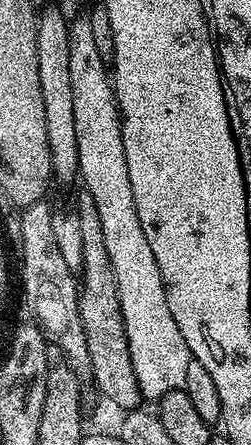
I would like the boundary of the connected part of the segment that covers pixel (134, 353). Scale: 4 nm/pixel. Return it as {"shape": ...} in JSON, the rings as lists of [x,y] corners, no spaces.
{"shape":[[[75,18],[68,29],[70,35],[70,50],[69,50],[69,70],[70,70],[70,87],[74,93],[74,131],[77,134],[78,142],[78,163],[80,164],[79,180],[82,182],[82,188],[90,191],[90,196],[94,199],[94,207],[98,207],[98,219],[102,219],[102,236],[106,242],[106,251],[110,255],[110,267],[114,267],[114,279],[118,287],[118,299],[122,307],[122,319],[126,327],[126,339],[130,347],[130,359],[134,365],[134,375],[138,381],[141,398],[159,399],[162,395],[166,395],[166,391],[174,391],[182,389],[186,383],[186,367],[193,361],[192,352],[186,347],[186,339],[182,339],[182,331],[178,331],[178,323],[174,323],[174,315],[170,315],[170,307],[166,303],[166,291],[162,283],[162,275],[158,271],[158,263],[154,260],[154,251],[150,251],[150,243],[146,243],[146,231],[142,231],[142,223],[138,223],[138,211],[134,207],[134,191],[130,187],[130,171],[126,167],[126,155],[122,147],[122,131],[120,130],[120,111],[115,101],[115,90],[111,82],[110,71],[105,59],[100,57],[100,53],[96,50],[94,39],[92,39],[92,29],[89,18]]]}

